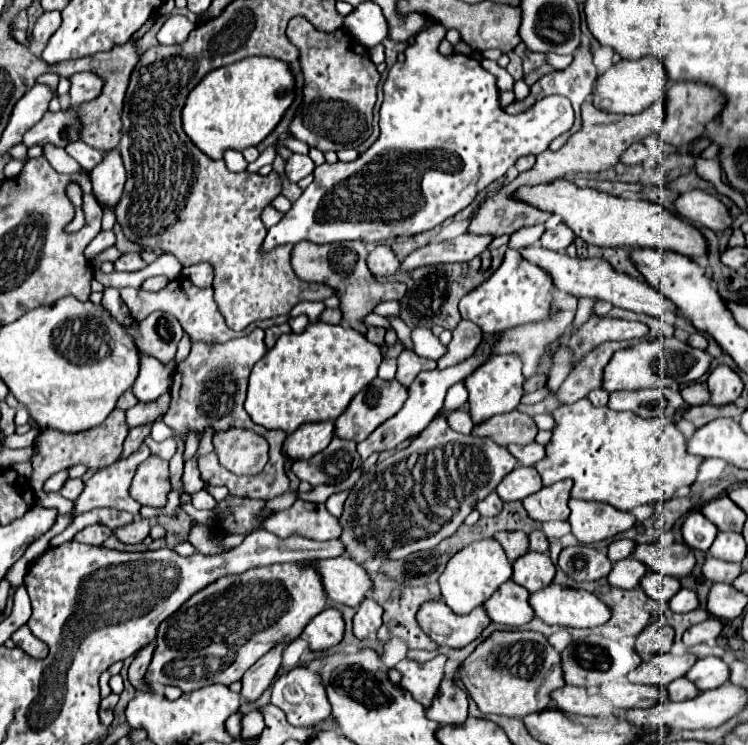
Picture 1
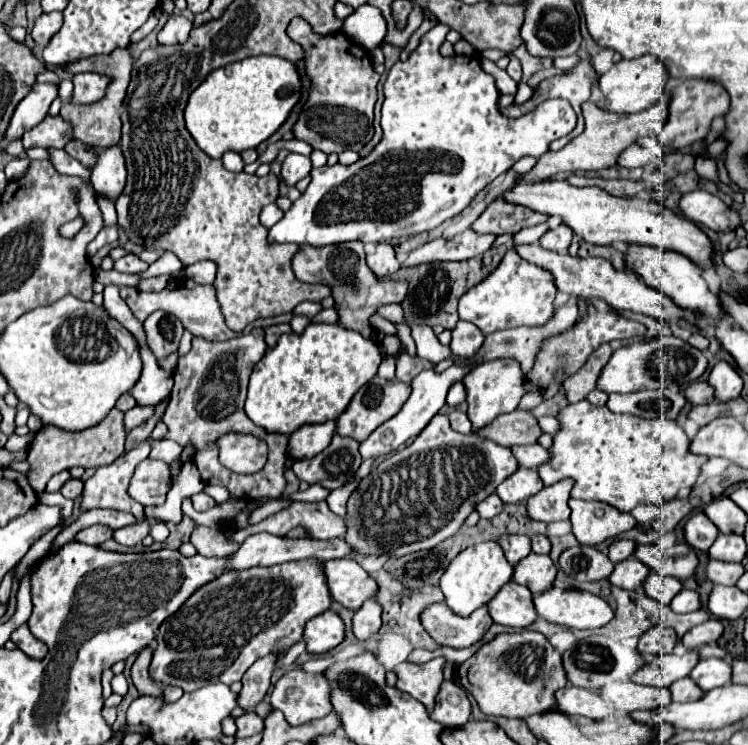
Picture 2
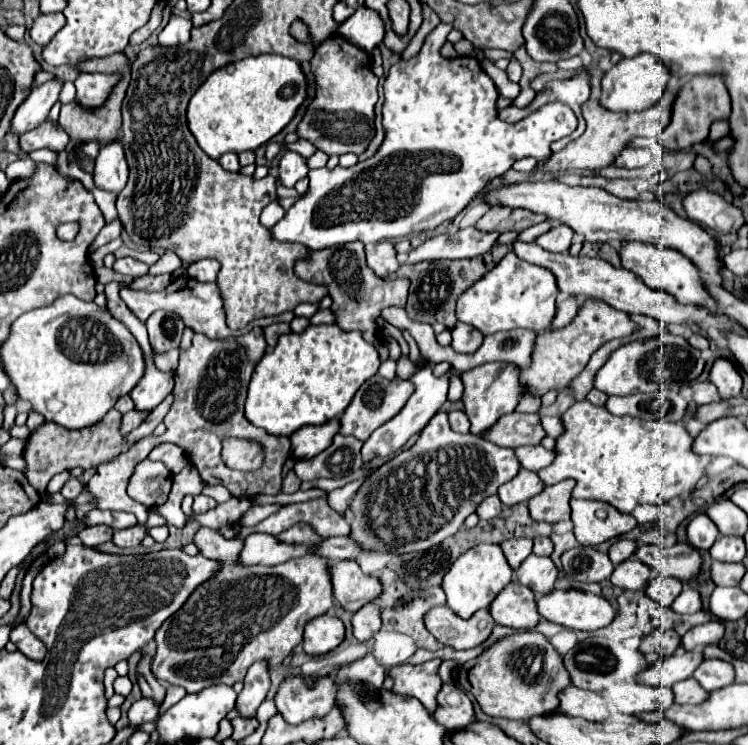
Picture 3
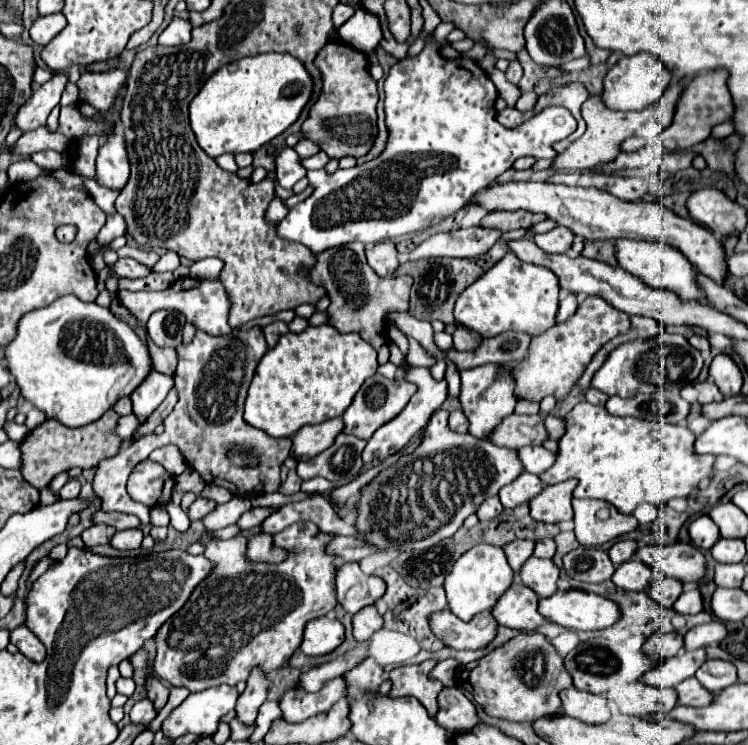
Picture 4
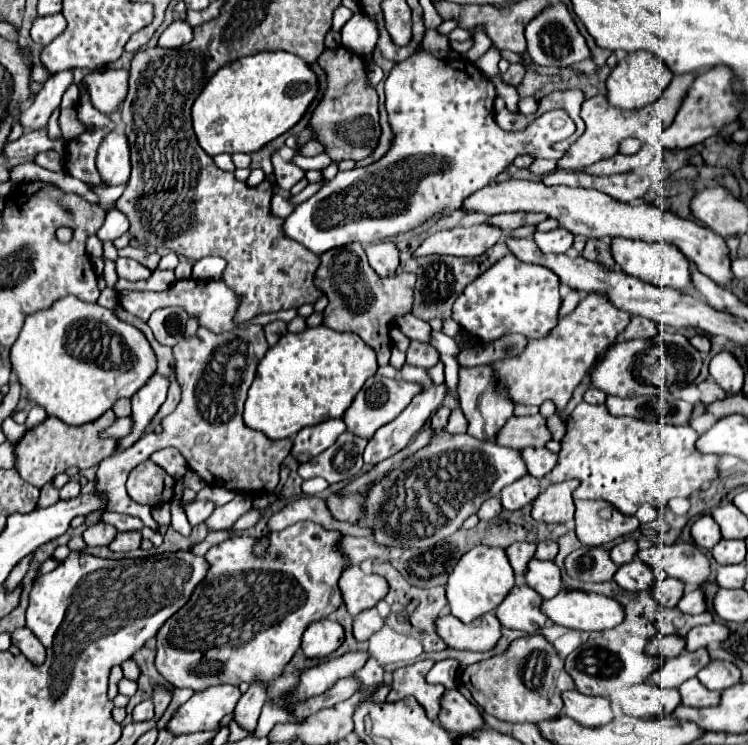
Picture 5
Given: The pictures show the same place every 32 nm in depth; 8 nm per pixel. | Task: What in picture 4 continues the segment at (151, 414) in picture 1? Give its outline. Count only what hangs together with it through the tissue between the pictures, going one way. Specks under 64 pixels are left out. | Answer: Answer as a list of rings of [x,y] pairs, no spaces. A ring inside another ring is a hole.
[[[132,412],[132,414],[120,418],[120,422],[118,422],[118,426],[116,426],[116,432],[118,432],[118,436],[122,436],[122,440],[126,440],[126,438],[138,428],[138,424],[140,424],[140,422],[136,420],[136,414]]]

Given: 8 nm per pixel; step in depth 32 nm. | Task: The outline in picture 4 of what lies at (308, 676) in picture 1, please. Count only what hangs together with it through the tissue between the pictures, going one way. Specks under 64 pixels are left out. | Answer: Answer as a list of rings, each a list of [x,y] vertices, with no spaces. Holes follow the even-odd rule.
[[[342,678],[330,680],[328,684],[324,684],[324,688],[320,688],[320,692],[304,692],[304,688],[300,688],[300,682],[296,682],[296,686],[282,692],[282,696],[278,698],[278,706],[284,720],[296,724],[308,720],[310,716],[328,712],[328,708],[340,698],[344,698]]]

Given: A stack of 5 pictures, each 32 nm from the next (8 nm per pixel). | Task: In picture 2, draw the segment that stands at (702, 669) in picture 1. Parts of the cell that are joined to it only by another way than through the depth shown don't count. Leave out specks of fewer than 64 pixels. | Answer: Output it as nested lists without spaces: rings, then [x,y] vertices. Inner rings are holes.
[[[706,658],[696,664],[696,668],[690,672],[690,678],[704,692],[708,692],[712,688],[720,688],[720,686],[728,684],[732,678],[732,668],[720,658]]]

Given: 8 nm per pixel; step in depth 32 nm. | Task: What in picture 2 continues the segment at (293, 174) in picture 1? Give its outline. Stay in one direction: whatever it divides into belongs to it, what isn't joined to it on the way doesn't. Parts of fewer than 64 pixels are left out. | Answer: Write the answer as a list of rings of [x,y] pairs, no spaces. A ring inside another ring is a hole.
[[[288,154],[286,160],[282,162],[282,178],[290,186],[302,180],[304,176],[308,176],[310,170],[312,170],[312,162],[308,156],[302,156],[302,154]]]

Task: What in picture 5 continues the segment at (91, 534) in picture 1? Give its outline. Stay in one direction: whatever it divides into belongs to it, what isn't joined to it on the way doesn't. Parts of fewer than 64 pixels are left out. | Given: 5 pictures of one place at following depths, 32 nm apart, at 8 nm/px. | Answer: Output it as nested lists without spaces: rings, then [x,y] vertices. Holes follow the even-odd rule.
[[[98,522],[98,524],[90,526],[88,530],[84,530],[82,536],[84,536],[84,542],[86,542],[88,546],[108,546],[108,544],[114,540],[116,532],[118,532],[118,530],[116,530],[114,526]]]

